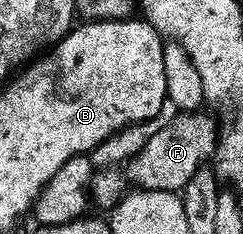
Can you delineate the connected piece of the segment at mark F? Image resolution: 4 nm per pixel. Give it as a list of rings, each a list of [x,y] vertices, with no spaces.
[[[180,112],[172,123],[149,140],[148,145],[131,159],[127,167],[133,187],[175,194],[183,192],[194,180],[194,172],[205,169],[215,159],[216,145],[220,142],[218,122],[208,112]]]

